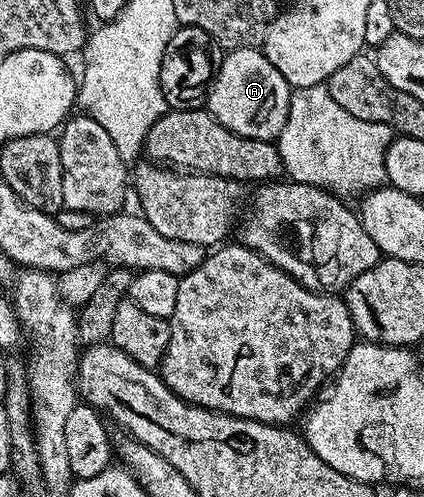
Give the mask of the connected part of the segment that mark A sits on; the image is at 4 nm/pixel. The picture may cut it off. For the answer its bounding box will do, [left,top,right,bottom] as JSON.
[206,48,293,142]

